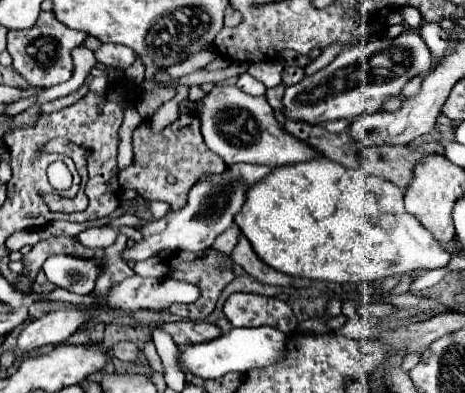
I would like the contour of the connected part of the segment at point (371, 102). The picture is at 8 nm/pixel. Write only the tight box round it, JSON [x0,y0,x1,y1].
[282,31,432,125]

